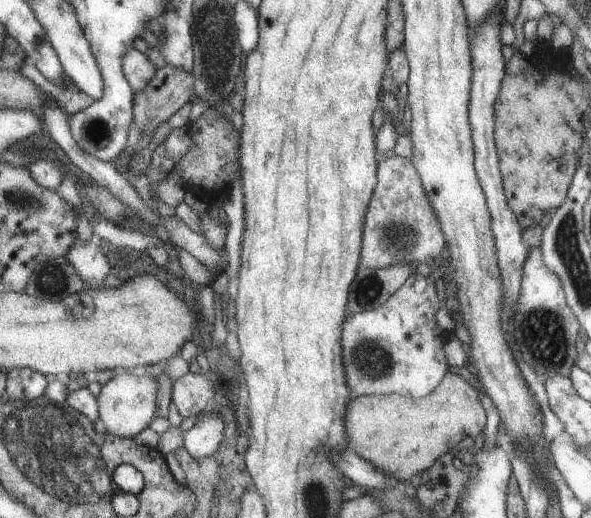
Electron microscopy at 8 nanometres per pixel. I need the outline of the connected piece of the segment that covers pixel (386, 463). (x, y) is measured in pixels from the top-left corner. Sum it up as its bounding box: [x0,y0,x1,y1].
[344,374,485,484]

